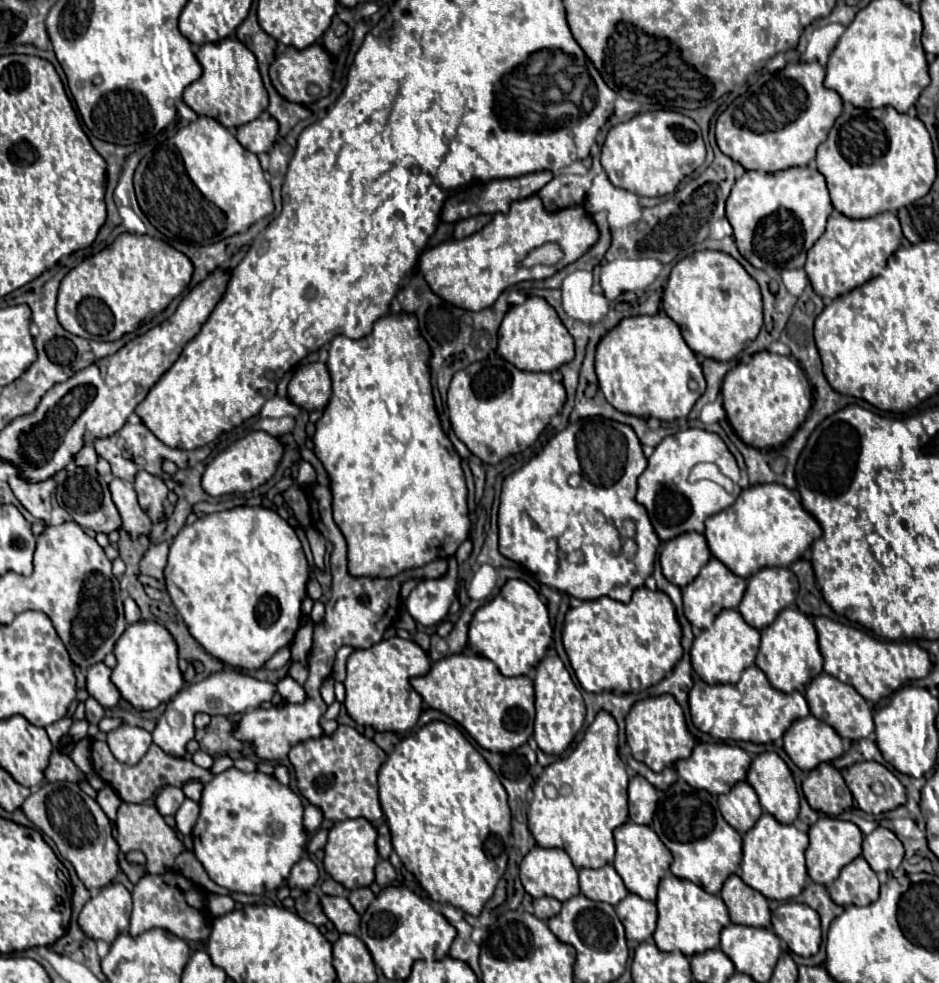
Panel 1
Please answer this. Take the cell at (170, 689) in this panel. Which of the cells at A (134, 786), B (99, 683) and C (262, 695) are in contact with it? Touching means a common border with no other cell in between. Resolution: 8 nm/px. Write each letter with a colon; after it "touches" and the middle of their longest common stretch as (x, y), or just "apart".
A: apart
B: touches (114, 684)
C: touches (175, 695)

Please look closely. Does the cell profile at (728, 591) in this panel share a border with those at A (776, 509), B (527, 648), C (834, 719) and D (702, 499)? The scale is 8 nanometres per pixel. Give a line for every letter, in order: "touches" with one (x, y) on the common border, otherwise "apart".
A: touches (728, 567)
B: apart
C: apart
D: apart

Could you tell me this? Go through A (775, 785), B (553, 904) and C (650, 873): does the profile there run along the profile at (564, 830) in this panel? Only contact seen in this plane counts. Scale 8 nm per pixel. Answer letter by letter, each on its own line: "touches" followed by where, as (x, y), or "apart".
A: apart
B: apart
C: touches (614, 840)

